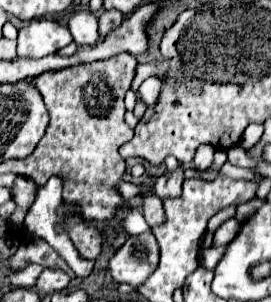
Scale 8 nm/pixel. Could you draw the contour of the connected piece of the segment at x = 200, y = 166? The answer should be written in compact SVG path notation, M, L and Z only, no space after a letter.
M200 146L198 150L196 150L196 156L194 156L194 160L192 160L192 164L194 164L194 168L196 170L206 170L210 164L212 164L212 156L214 156L214 148L212 146Z

